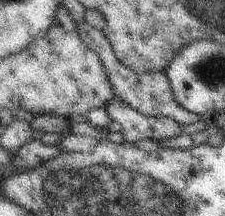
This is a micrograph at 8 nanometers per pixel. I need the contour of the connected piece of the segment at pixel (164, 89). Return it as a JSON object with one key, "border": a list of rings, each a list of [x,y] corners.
{"border":[[[86,20],[80,24],[80,33],[85,39],[85,42],[104,59],[105,66],[108,67],[109,78],[112,79],[115,94],[117,94],[117,97],[120,99],[123,99],[126,104],[133,106],[135,110],[147,116],[171,116],[171,118],[179,120],[179,122],[185,126],[188,124],[197,124],[199,120],[203,120],[203,116],[199,116],[199,114],[195,114],[195,112],[192,112],[189,108],[185,108],[185,106],[177,100],[177,94],[175,94],[175,90],[173,90],[173,86],[171,86],[169,74],[167,74],[166,71],[139,74],[136,70],[129,68],[119,60],[113,43],[109,40],[106,31],[99,30]]]}

